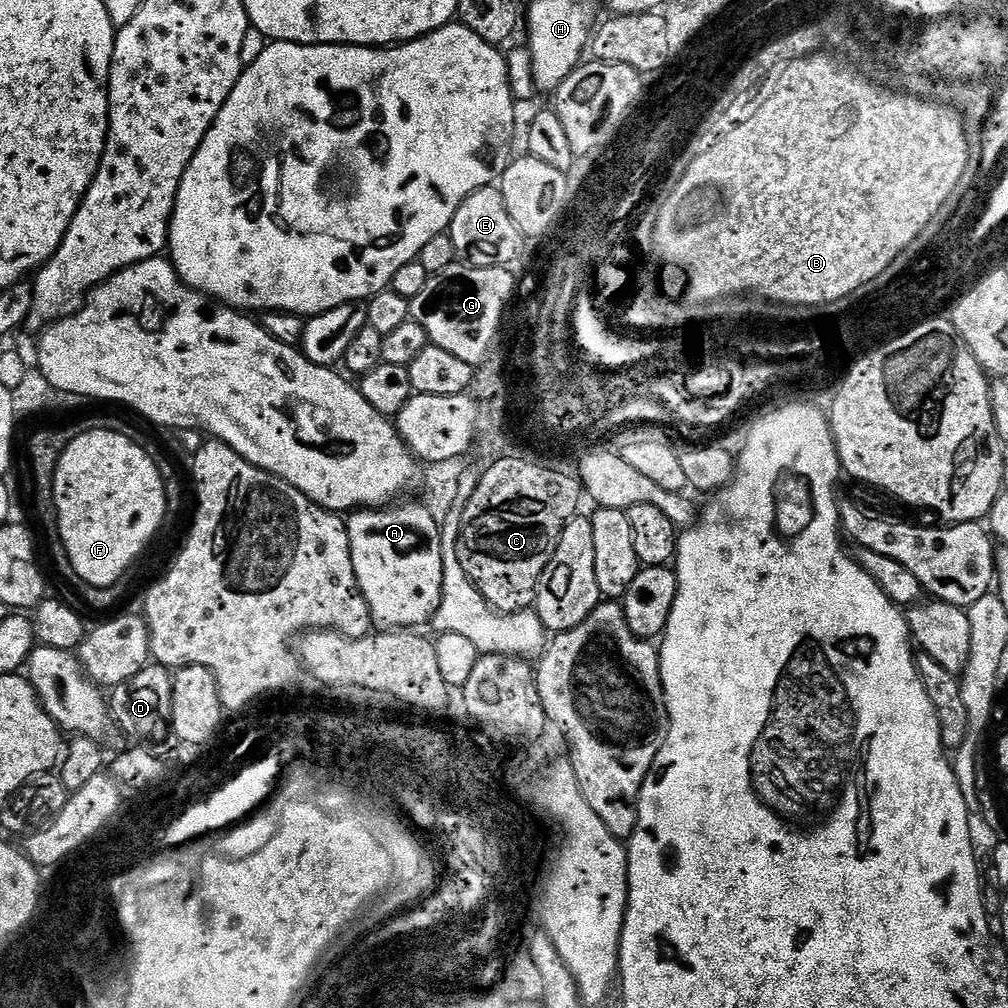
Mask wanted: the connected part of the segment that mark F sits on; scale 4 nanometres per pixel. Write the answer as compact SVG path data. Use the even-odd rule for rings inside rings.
M108 426L81 431L80 436L66 446L54 474L52 502L56 505L58 526L74 570L78 570L78 578L95 588L119 585L124 571L143 554L144 547L163 526L164 516L169 515L164 483L149 449L135 444L128 434L113 432Z

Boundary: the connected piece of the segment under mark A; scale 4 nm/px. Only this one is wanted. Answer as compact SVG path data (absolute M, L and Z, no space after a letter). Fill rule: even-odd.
M408 504L405 508L394 508L396 506L383 506L371 510L356 510L347 517L348 537L350 538L350 558L354 562L354 574L358 578L358 586L366 598L366 602L372 611L372 623L383 626L385 629L415 629L416 624L427 625L432 616L438 610L442 602L442 542L440 541L440 526L431 517L428 507L419 504Z

